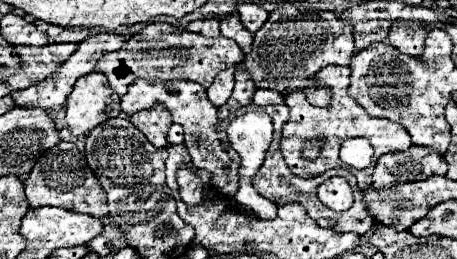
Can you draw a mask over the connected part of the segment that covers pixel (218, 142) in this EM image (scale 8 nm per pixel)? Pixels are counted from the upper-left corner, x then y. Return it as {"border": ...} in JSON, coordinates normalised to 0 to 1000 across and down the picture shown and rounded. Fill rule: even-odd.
{"border":[[[295,309],[282,332],[282,355],[265,378],[265,432],[282,456],[304,425],[335,417],[339,402],[361,402],[365,425],[374,432],[379,463],[392,471],[405,494],[405,556],[418,595],[418,618],[431,649],[457,656],[466,695],[462,710],[488,741],[488,749],[514,749],[523,718],[523,595],[505,571],[505,548],[497,541],[497,471],[479,471],[470,448],[470,417],[453,386],[449,340],[435,332],[431,317],[414,309],[383,309],[383,317],[348,317],[348,309]],[[479,471],[479,479],[475,479]]]}

